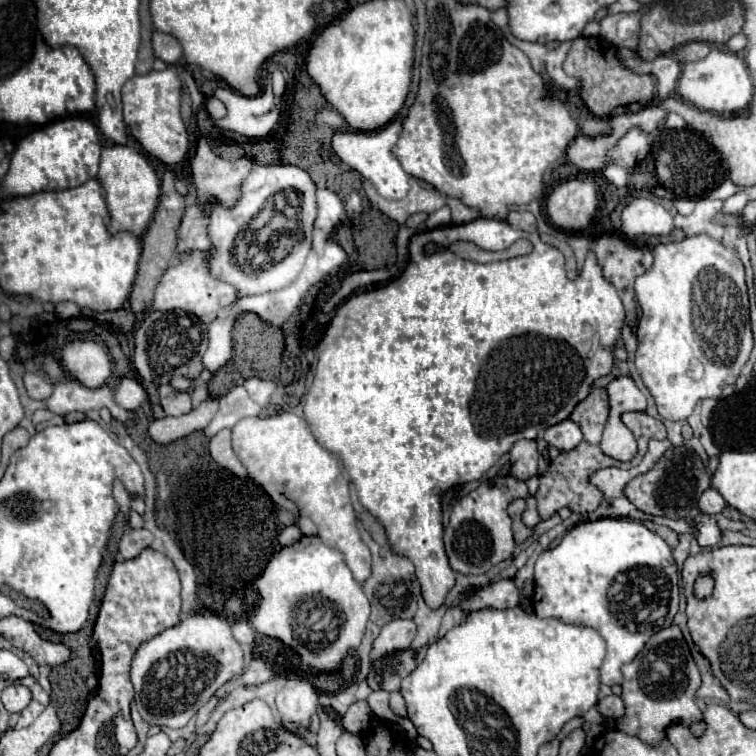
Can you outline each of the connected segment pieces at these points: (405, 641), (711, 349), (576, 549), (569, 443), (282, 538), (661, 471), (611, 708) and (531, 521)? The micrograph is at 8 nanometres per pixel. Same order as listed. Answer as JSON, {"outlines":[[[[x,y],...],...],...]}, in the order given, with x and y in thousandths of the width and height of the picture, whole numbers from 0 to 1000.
{"outlines":[[[[520,819],[520,821],[515,821],[504,832],[501,843],[493,851],[491,874],[507,869],[509,864],[517,864],[517,861],[525,861],[525,858],[538,858],[549,840],[552,840],[552,824],[546,819]]],[[[938,311],[906,313],[898,321],[869,324],[864,332],[866,348],[861,358],[840,372],[848,406],[840,483],[866,528],[872,549],[901,557],[917,546],[922,530],[951,525],[959,509],[970,509],[993,470],[985,358],[972,332]]],[[[790,687],[766,692],[747,705],[734,726],[716,731],[708,750],[710,769],[705,800],[710,816],[737,816],[747,824],[787,829],[803,848],[803,866],[795,880],[795,903],[806,909],[824,901],[821,880],[835,877],[864,837],[885,829],[898,806],[896,750],[888,726],[872,708],[840,689]]],[[[747,554],[745,560],[737,560],[734,565],[726,565],[721,570],[718,581],[724,583],[724,589],[729,589],[739,597],[755,597],[758,591],[766,589],[771,575],[769,575],[769,567],[755,554]]],[[[382,694],[382,697],[377,697],[372,705],[369,705],[369,718],[372,721],[388,721],[390,716],[396,716],[401,710],[401,705],[398,705],[398,700],[393,697],[393,694]]],[[[909,589],[885,591],[866,612],[866,618],[840,634],[835,634],[824,652],[827,657],[851,679],[866,681],[866,684],[888,684],[888,687],[906,687],[919,671],[930,649],[938,647],[938,628],[933,623],[933,615],[927,604]]],[[[806,919],[806,922],[798,922],[792,930],[790,930],[790,938],[798,948],[806,948],[806,951],[821,951],[827,946],[827,930],[821,922],[816,919]]],[[[700,657],[700,671],[694,673],[694,694],[708,697],[713,692],[713,681],[708,673],[708,657]]]]}

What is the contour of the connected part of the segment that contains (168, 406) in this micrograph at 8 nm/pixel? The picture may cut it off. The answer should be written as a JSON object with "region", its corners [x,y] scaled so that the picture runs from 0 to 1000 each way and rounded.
{"region":[[[213,509],[210,512],[210,522],[213,522],[213,536],[218,541],[218,549],[245,549],[247,544],[253,544],[253,525],[247,520],[237,520],[229,512]]]}

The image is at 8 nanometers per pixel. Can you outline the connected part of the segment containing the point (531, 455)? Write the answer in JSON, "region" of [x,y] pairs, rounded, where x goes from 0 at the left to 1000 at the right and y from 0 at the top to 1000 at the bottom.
{"region":[[[684,583],[676,594],[676,631],[697,636],[710,628],[710,589],[708,583]]]}

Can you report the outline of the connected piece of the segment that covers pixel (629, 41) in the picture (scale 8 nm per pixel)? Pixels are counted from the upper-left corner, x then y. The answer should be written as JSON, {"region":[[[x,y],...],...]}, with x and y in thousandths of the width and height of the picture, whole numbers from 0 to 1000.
{"region":[[[816,17],[816,20],[803,20],[795,25],[795,49],[816,62],[829,62],[840,67],[843,54],[845,54],[845,30],[843,30],[845,17]]]}

